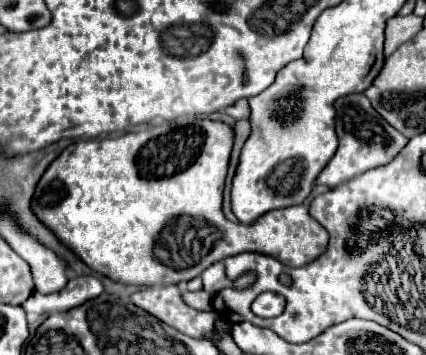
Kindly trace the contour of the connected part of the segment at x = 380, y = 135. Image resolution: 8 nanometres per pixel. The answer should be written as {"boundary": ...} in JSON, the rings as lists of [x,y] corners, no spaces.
{"boundary":[[[348,94],[346,98],[338,98],[338,102],[334,102],[334,108],[336,108],[336,134],[340,144],[332,160],[318,174],[316,184],[338,186],[354,178],[356,174],[388,164],[390,158],[394,158],[408,142],[408,138],[402,138],[398,130],[394,130],[390,124],[382,120],[380,114],[376,114],[376,110],[372,108],[370,100],[364,94]]]}

